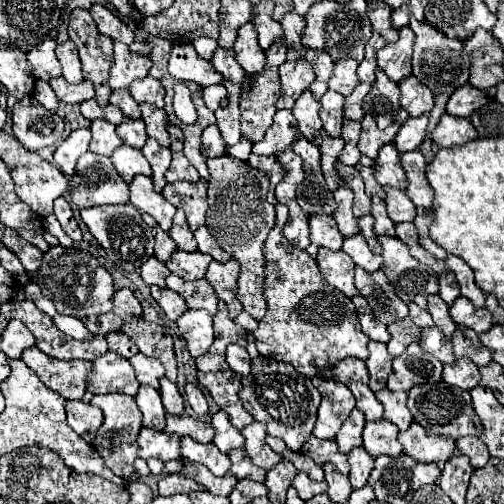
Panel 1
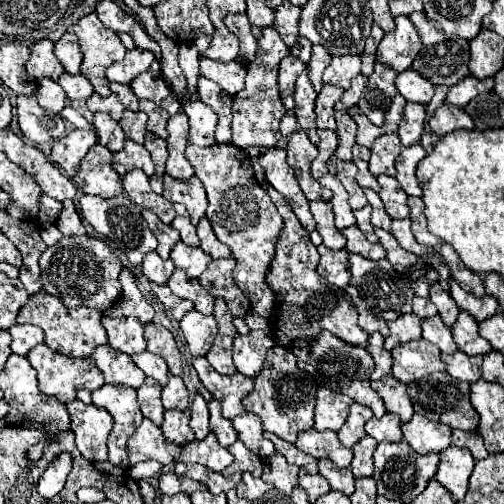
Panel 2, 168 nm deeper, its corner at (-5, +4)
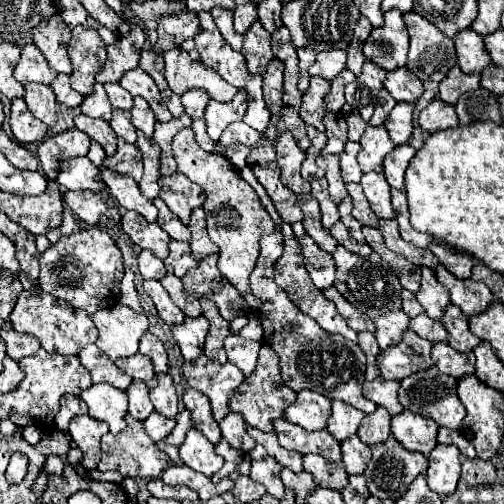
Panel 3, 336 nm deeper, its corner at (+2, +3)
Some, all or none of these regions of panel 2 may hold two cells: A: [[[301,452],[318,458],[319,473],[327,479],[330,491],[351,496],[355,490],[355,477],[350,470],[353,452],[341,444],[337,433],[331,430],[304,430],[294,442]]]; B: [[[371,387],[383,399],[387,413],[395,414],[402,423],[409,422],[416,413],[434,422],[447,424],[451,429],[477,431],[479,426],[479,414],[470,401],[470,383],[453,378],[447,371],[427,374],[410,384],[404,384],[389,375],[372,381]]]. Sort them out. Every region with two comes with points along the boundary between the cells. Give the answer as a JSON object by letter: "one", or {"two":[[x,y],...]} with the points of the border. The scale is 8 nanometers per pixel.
{"A":{"two":[[318,460],[328,458],[338,467],[349,468]]},"B":{"two":[[408,384],[407,393],[414,412]]}}

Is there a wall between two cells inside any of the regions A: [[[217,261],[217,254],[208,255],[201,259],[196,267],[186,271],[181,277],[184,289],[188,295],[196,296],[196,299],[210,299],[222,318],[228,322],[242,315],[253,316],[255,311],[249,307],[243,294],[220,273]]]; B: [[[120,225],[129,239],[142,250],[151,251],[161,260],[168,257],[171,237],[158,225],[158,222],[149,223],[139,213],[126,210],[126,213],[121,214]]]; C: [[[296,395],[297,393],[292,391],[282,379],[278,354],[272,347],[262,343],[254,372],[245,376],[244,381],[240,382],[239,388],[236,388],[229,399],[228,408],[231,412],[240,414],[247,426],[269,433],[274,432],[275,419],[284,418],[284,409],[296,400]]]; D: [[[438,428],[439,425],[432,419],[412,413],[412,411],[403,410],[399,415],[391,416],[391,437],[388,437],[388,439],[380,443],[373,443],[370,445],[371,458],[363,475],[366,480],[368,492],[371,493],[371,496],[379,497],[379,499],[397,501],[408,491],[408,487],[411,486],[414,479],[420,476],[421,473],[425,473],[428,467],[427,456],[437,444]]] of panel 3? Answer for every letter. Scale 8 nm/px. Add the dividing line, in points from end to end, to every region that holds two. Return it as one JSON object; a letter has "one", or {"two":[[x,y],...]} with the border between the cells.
{"A":"one","B":"one","C":"one","D":{"two":[[391,436],[405,449],[422,452],[426,456]]}}

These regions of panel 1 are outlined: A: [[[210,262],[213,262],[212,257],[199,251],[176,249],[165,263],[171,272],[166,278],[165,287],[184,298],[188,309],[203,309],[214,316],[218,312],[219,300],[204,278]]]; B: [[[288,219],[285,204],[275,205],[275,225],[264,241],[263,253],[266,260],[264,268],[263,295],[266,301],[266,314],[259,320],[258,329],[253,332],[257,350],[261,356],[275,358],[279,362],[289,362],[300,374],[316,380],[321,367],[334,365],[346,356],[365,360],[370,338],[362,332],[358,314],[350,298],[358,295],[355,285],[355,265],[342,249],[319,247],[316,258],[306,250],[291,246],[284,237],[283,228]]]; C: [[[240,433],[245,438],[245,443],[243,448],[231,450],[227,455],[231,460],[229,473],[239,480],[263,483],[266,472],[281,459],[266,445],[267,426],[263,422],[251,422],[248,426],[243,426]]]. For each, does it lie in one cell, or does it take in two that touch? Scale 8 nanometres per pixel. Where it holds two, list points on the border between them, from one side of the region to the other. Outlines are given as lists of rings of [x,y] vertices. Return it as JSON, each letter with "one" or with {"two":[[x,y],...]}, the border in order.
{"A":{"two":[[171,274],[174,273],[187,280],[203,278]]},"B":{"two":[[315,258],[321,276],[349,298]]},"C":{"two":[[243,448],[246,455],[256,465],[266,471]]}}

